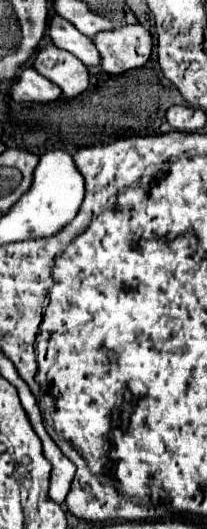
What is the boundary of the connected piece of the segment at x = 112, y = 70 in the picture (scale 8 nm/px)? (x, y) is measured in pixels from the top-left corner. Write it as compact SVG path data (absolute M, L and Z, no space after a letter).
M142 24L98 34L94 42L96 48L100 48L102 68L108 74L124 74L142 68L152 56L152 34Z

